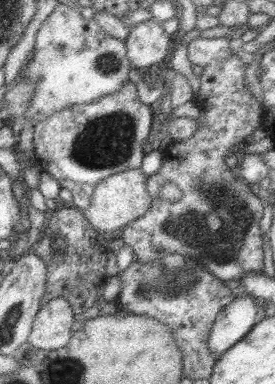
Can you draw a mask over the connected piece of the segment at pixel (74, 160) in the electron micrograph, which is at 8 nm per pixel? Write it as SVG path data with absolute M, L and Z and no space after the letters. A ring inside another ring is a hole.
M127 81L122 89L110 95L103 95L92 103L64 107L60 111L55 111L50 117L34 123L34 159L40 165L42 172L48 173L61 188L64 187L71 193L72 201L69 205L82 211L90 204L92 192L101 179L113 173L139 167L143 157L142 146L148 137L150 125L152 125L150 106L138 99L136 86Z

